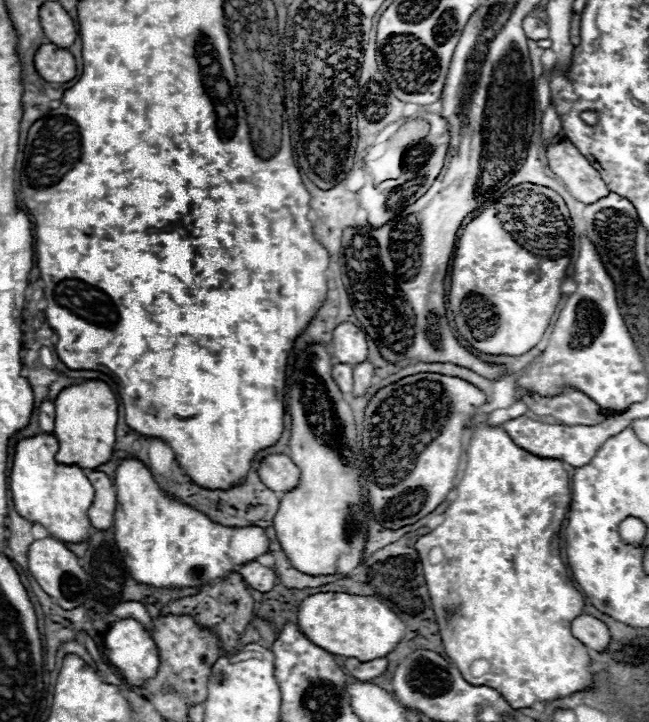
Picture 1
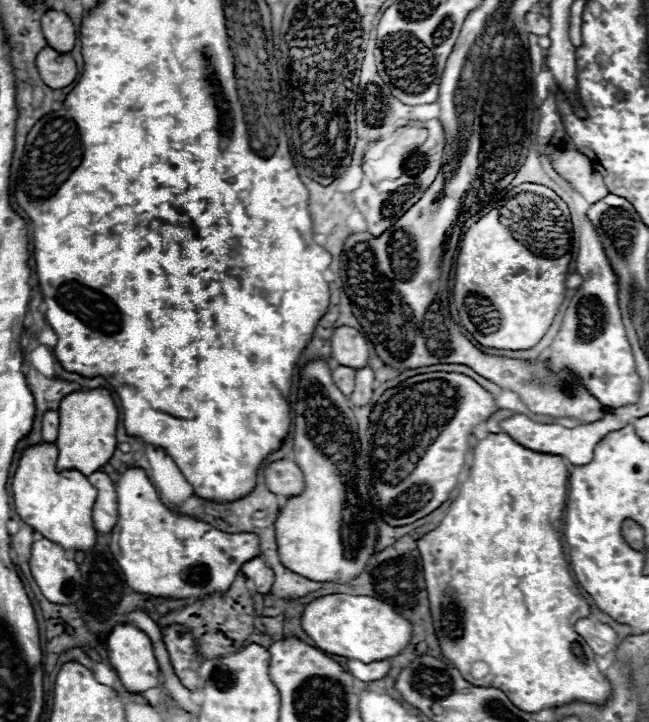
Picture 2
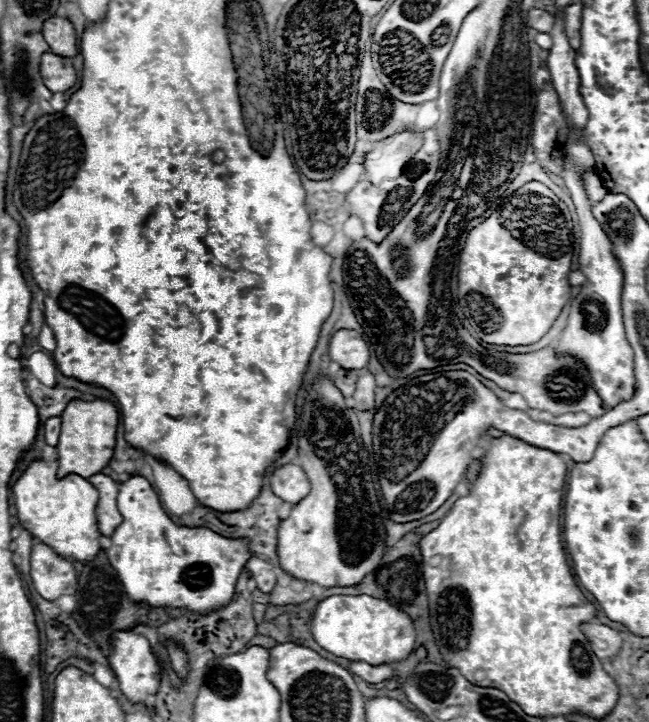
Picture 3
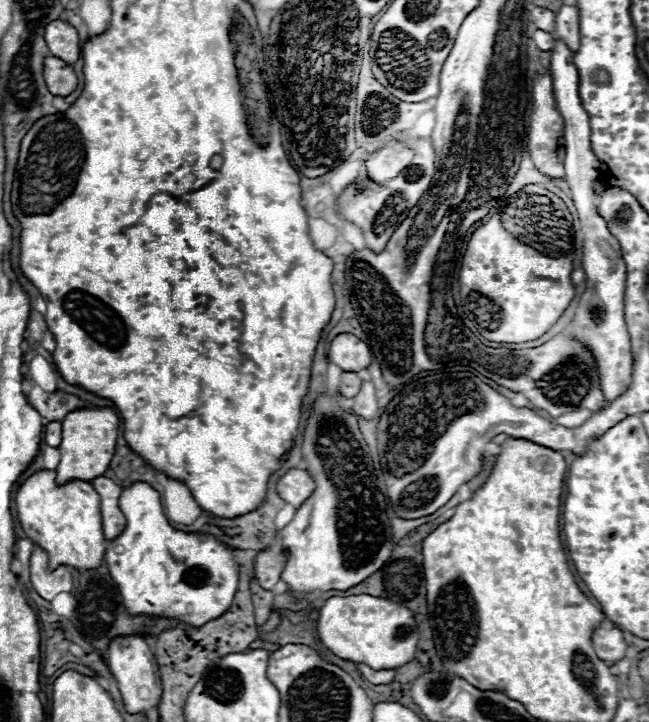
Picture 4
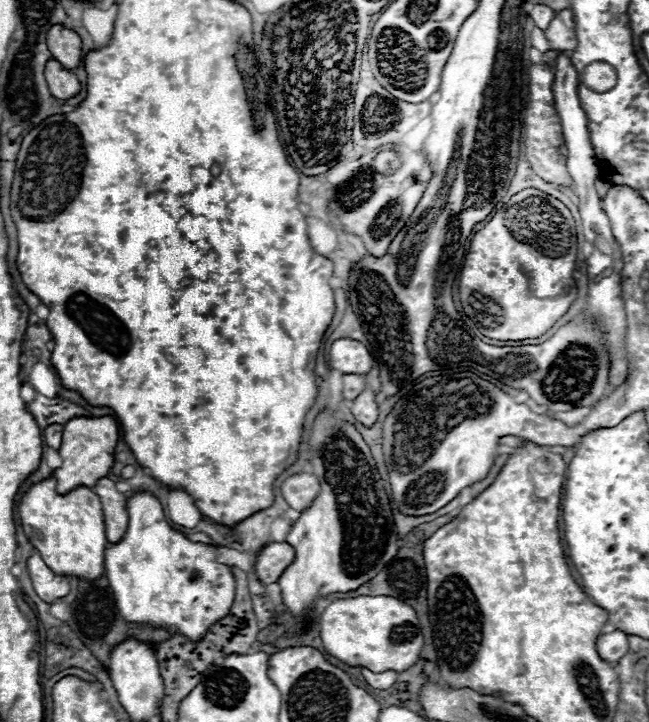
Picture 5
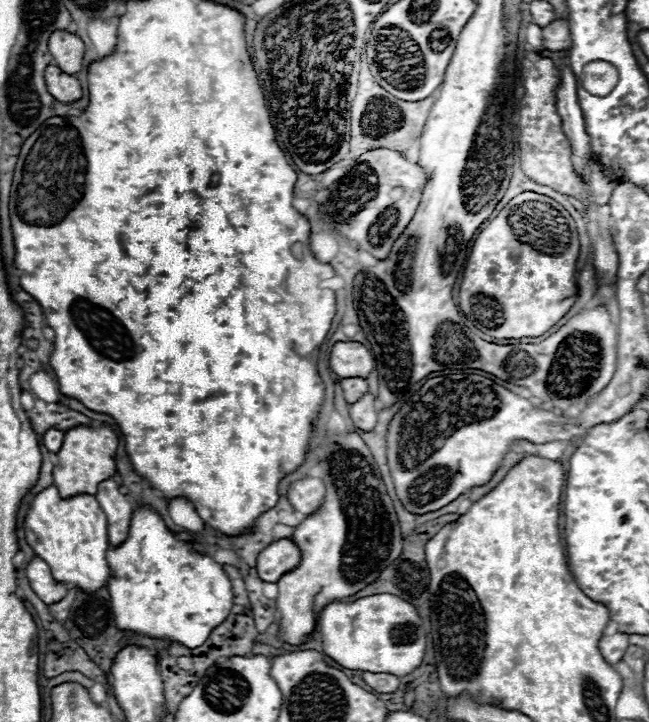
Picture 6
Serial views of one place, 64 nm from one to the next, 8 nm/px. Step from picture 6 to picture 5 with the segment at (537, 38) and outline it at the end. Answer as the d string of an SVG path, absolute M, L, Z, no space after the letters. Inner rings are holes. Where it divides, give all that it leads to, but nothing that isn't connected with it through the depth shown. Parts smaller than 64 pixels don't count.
M534 28L534 30L530 32L530 42L532 42L532 46L534 46L536 50L540 50L540 52L548 52L548 50L550 50L548 40L546 40L546 36L544 36L544 30L540 30L540 28Z

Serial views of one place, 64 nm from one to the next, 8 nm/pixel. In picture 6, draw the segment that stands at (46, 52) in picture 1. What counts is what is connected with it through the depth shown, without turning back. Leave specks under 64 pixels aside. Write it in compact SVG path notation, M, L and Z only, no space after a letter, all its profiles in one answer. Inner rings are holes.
M50 64L46 68L46 88L58 102L76 102L82 98L82 88L76 76L62 72L58 66Z

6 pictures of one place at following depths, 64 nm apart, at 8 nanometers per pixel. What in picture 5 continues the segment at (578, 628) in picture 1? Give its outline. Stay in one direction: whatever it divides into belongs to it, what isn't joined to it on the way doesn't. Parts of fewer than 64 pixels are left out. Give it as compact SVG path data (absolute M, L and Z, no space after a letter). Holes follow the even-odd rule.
M620 630L612 634L600 634L596 640L596 650L602 656L602 660L616 664L628 650L628 636Z

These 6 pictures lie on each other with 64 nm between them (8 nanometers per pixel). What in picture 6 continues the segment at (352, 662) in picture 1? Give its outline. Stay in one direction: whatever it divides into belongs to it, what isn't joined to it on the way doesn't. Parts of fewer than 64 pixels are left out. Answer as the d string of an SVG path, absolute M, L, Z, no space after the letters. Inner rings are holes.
M364 672L364 680L370 688L374 688L376 692L382 692L382 694L390 694L390 692L396 692L398 686L400 686L400 680L392 674L374 674L374 672Z

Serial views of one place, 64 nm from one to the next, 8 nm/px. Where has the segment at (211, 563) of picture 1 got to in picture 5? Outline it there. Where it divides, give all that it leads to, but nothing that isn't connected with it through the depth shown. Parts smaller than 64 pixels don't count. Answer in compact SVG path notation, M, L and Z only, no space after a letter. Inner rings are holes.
M148 492L134 494L128 500L128 530L124 538L106 548L106 578L114 592L118 614L126 622L148 624L154 628L166 628L186 636L190 642L198 642L204 638L208 628L222 620L232 608L234 602L234 576L230 566L216 562L214 550L210 544L190 542L186 536L168 526L160 502Z

